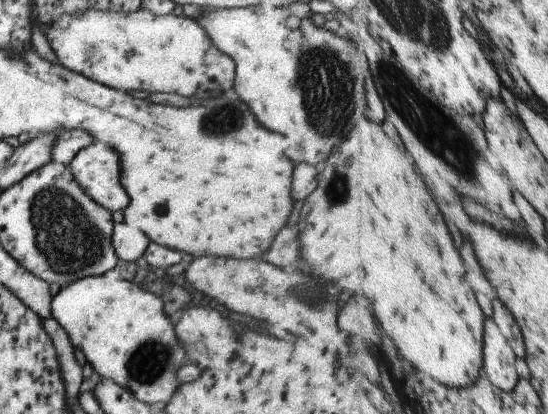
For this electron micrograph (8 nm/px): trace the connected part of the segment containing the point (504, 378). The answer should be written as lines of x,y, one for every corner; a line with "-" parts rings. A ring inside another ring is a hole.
488,319
488,361
486,371
494,385
500,389
511,392
516,389
520,381
520,373
516,367
516,353
500,327
494,323
494,319

